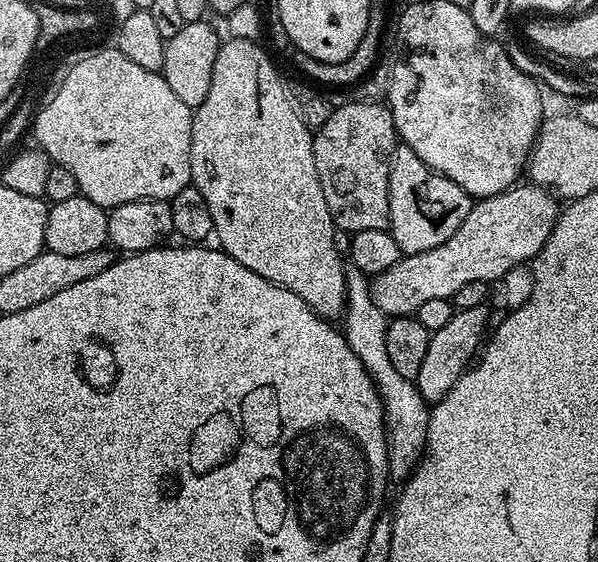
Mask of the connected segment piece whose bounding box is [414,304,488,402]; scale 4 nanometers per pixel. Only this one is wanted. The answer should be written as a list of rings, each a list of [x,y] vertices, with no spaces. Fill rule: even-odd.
[[[480,304],[470,309],[453,311],[450,322],[446,322],[446,326],[442,326],[442,330],[429,335],[426,359],[422,362],[422,367],[419,368],[414,381],[414,386],[420,391],[424,400],[435,402],[446,394],[450,394],[450,390],[456,385],[458,378],[462,378],[473,361],[477,359],[486,340],[486,332],[484,336],[484,327],[488,324],[486,309],[484,304]]]

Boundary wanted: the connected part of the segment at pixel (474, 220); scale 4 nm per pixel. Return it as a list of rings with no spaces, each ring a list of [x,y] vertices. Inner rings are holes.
[[[531,182],[510,187],[497,196],[477,199],[462,226],[442,246],[401,255],[390,270],[378,274],[370,284],[374,302],[389,318],[411,316],[430,298],[452,298],[468,282],[499,281],[512,267],[535,261],[556,224],[556,204],[557,197],[547,188]]]

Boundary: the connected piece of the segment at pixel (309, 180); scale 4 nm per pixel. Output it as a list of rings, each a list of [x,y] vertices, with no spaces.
[[[225,39],[218,50],[218,58],[214,58],[214,78],[210,78],[210,94],[206,94],[206,102],[202,102],[194,110],[192,118],[192,141],[190,142],[190,170],[192,171],[191,187],[206,198],[206,207],[210,209],[212,231],[219,247],[230,258],[234,258],[246,270],[254,270],[262,278],[298,294],[311,306],[316,313],[329,322],[336,322],[344,315],[344,303],[348,300],[346,260],[341,249],[336,246],[338,231],[332,222],[332,215],[326,206],[326,194],[322,194],[322,182],[318,182],[318,170],[314,166],[314,150],[312,149],[313,133],[300,117],[299,111],[288,98],[285,81],[280,81],[272,60],[260,49],[261,45],[255,40]]]

